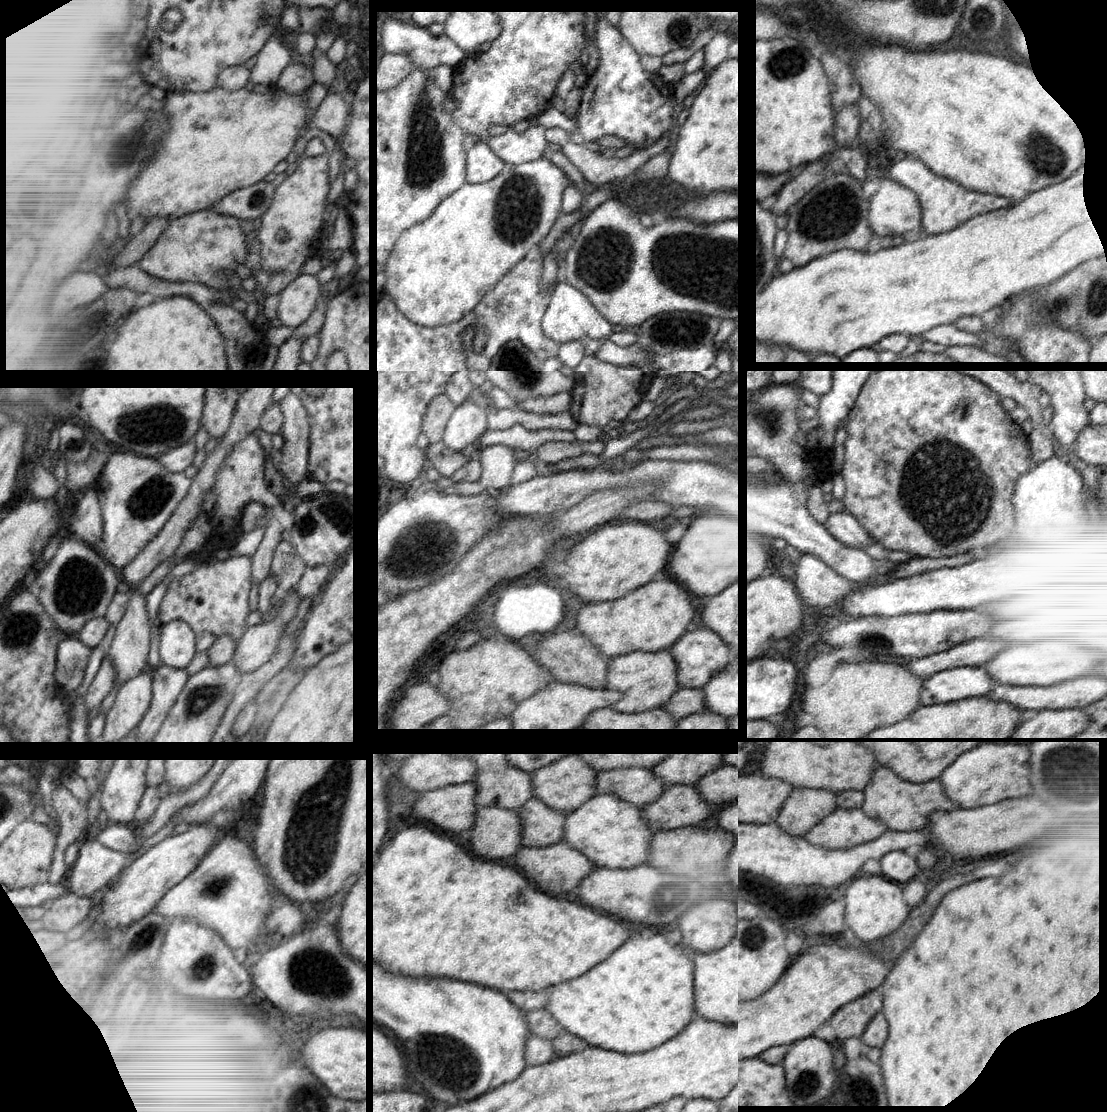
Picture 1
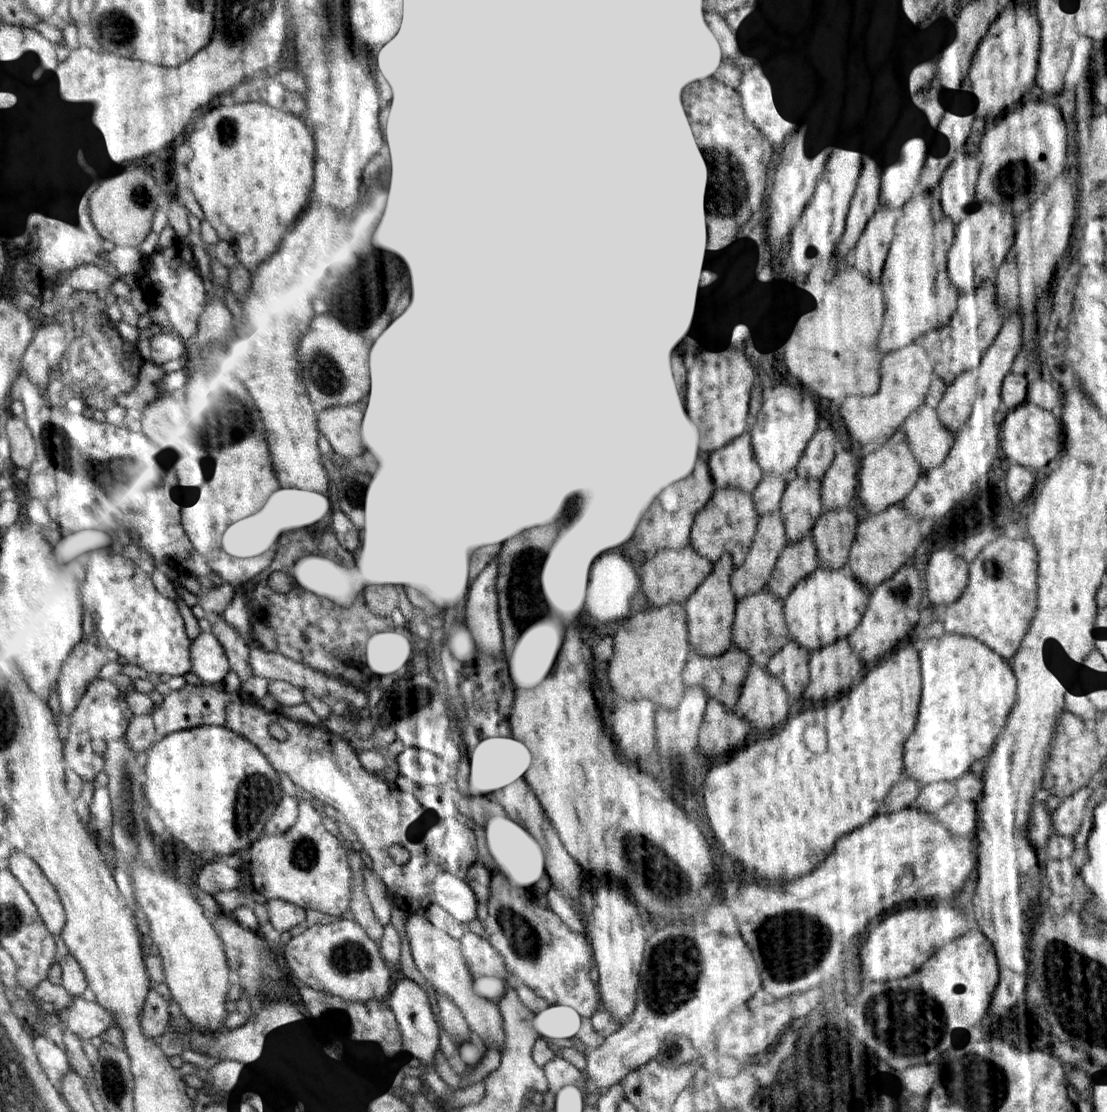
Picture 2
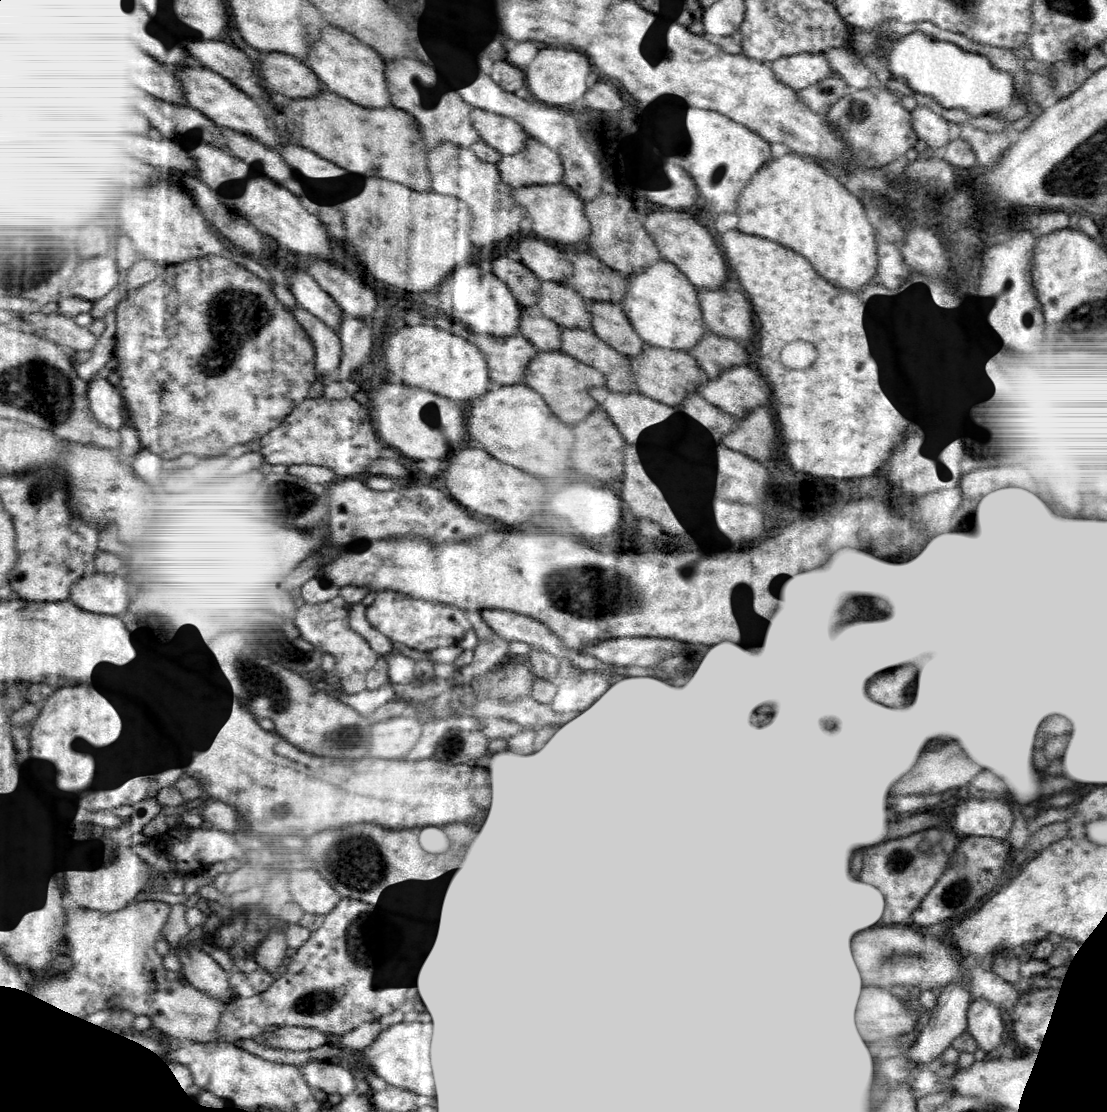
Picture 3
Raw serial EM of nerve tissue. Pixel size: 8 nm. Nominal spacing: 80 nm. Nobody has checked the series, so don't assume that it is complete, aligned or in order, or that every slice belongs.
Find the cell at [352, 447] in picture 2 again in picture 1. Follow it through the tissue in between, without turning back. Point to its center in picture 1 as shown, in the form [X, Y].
[571, 316]

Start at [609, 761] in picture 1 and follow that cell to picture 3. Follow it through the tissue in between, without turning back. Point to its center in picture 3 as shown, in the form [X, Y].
[617, 369]

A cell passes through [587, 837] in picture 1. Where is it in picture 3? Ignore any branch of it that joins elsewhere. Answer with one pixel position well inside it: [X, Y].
[664, 306]

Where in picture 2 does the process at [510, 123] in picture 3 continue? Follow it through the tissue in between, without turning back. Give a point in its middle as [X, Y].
[957, 403]

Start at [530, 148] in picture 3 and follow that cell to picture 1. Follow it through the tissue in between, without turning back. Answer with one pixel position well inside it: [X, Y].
[805, 808]

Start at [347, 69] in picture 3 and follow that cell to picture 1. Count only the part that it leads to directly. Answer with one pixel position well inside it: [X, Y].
[990, 773]

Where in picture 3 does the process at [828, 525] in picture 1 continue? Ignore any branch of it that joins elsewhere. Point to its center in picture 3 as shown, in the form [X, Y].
[329, 351]

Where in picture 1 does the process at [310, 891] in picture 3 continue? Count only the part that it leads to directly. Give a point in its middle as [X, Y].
[483, 165]

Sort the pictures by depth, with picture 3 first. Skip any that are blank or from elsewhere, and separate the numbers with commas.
3, 2, 1

